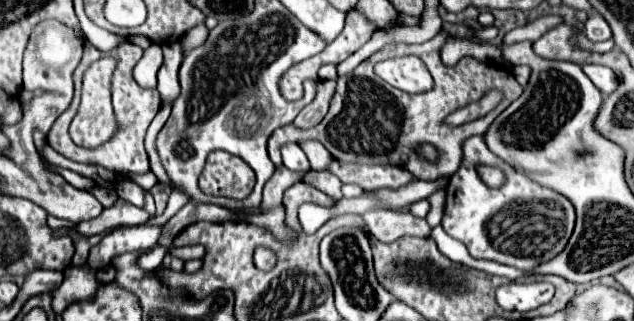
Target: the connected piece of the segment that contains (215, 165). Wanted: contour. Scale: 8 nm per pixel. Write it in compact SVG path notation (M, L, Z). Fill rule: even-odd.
M215 150L209 154L198 184L205 194L245 198L255 186L255 172L239 156Z

